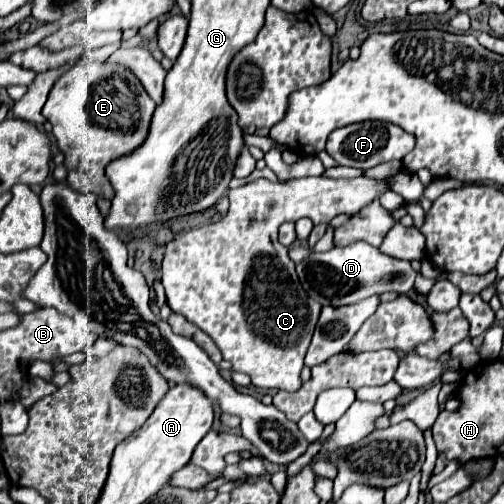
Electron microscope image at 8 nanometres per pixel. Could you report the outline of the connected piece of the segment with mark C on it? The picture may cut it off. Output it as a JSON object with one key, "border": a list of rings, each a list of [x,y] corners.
{"border":[[[303,177],[303,179],[293,179],[293,181],[277,181],[277,183],[271,183],[267,179],[257,179],[253,183],[247,183],[239,189],[229,189],[229,213],[217,221],[217,223],[211,223],[211,225],[203,225],[199,229],[191,229],[187,233],[181,233],[179,237],[171,239],[165,249],[165,259],[163,259],[163,271],[161,271],[161,283],[165,287],[165,297],[167,297],[167,305],[171,307],[171,311],[175,313],[181,313],[187,321],[195,323],[201,331],[205,331],[213,341],[215,345],[219,347],[221,355],[225,361],[231,361],[233,365],[233,371],[241,371],[241,373],[247,373],[251,377],[251,385],[257,387],[257,389],[273,389],[273,391],[297,391],[303,381],[301,381],[301,369],[303,369],[303,357],[307,353],[307,347],[311,343],[311,337],[313,337],[313,331],[309,331],[309,299],[305,289],[299,285],[299,279],[297,279],[297,273],[295,273],[295,263],[287,257],[287,247],[283,247],[279,241],[277,241],[277,229],[283,221],[297,221],[301,219],[299,215],[311,215],[309,219],[319,225],[319,223],[329,223],[333,217],[337,215],[353,215],[357,213],[361,207],[365,207],[367,203],[373,201],[373,197],[385,193],[385,183],[383,181],[377,181],[377,179],[367,179],[367,177],[355,177],[355,179],[329,179],[329,177]]]}

